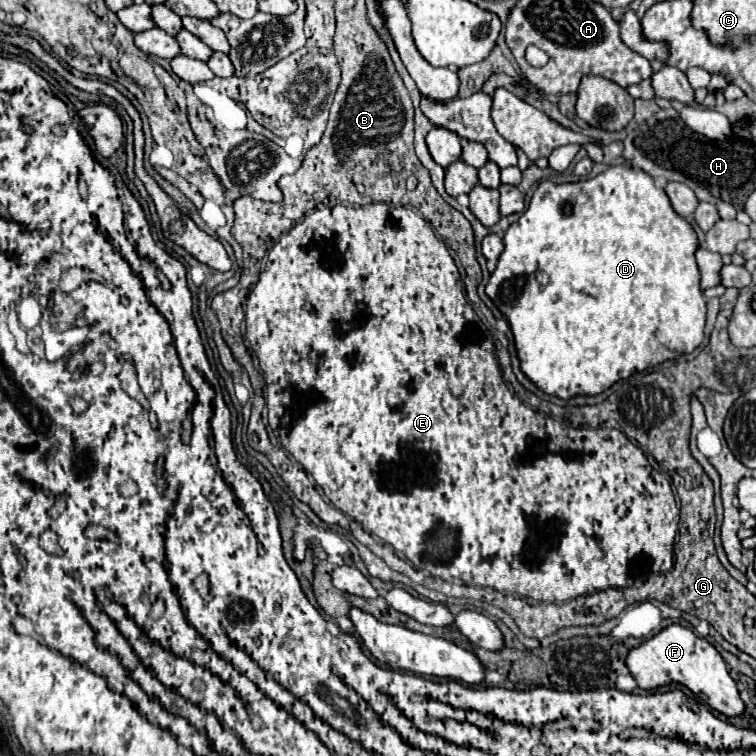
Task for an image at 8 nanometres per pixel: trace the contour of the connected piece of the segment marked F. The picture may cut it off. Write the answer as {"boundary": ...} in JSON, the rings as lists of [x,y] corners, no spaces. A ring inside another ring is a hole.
{"boundary":[[[678,623],[664,627],[652,639],[632,647],[626,657],[626,667],[640,689],[658,689],[670,683],[682,683],[722,715],[734,717],[744,711],[736,683],[730,677],[728,665],[724,663],[720,653],[704,637],[698,637],[694,631]]]}

